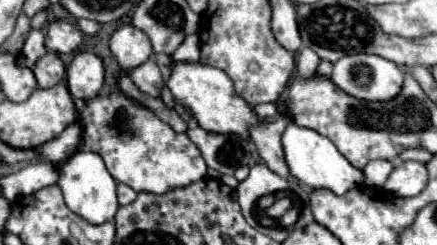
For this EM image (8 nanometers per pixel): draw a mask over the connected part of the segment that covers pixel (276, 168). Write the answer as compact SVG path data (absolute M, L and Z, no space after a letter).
M280 115L276 121L272 121L272 123L262 121L262 123L254 125L254 127L250 127L250 131L248 131L248 137L256 145L258 155L262 157L262 161L274 173L278 173L282 177L288 175L288 167L286 167L286 161L284 161L280 137L282 137L288 121L290 119L286 115Z

